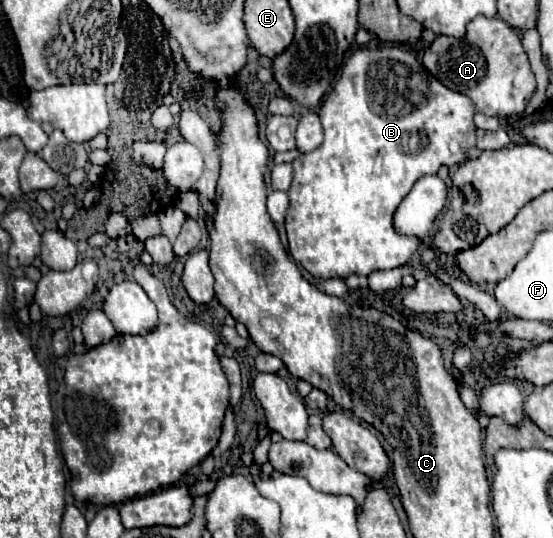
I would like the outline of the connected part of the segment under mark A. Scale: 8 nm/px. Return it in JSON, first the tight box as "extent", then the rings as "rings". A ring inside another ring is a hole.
{"extent":[422,18,536,116],"rings":[[[474,18],[462,40],[438,36],[424,52],[422,64],[444,86],[466,94],[484,116],[516,116],[524,110],[536,90],[536,80],[522,48],[522,40],[518,32],[500,18]]]}

